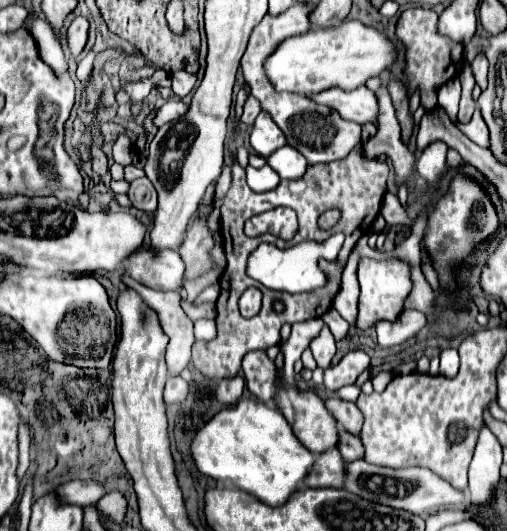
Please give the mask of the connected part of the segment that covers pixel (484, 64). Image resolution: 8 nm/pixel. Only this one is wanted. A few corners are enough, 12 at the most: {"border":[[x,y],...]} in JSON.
{"border":[[484,52],[472,60],[476,84],[486,88],[488,60]]}

